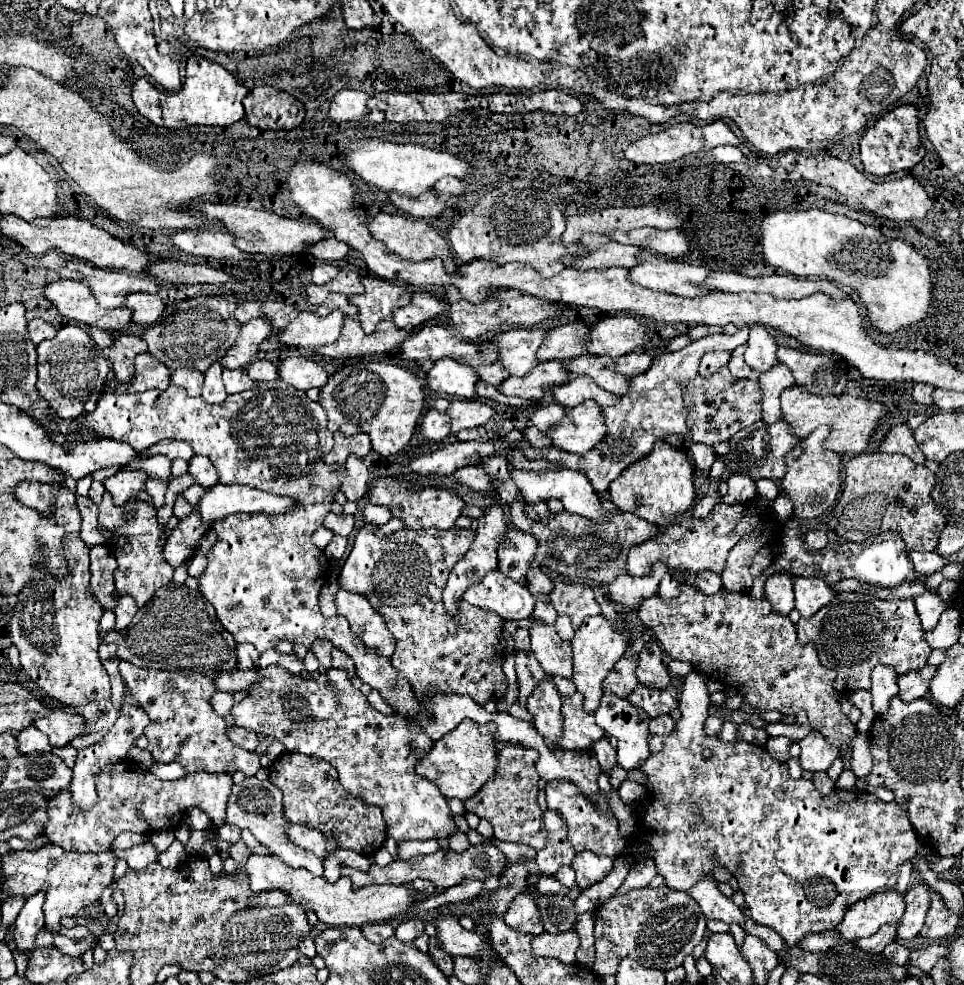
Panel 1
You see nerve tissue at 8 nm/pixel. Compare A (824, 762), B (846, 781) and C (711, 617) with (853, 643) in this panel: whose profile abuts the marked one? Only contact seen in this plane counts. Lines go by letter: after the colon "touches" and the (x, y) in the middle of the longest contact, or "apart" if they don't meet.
A: apart
B: apart
C: touches (819, 659)

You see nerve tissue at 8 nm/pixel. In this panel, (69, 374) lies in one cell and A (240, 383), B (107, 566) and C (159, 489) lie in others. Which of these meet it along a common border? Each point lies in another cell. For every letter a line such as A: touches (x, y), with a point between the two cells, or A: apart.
A: apart
B: apart
C: apart

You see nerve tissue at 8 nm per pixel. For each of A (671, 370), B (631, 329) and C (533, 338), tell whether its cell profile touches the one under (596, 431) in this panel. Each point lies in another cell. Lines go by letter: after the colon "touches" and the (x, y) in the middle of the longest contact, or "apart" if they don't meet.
A: touches (603, 438)
B: apart
C: apart

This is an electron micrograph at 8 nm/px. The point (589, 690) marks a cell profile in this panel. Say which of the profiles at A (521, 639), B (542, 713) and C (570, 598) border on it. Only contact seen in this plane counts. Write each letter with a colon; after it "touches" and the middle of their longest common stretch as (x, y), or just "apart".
A: apart
B: apart
C: touches (585, 618)

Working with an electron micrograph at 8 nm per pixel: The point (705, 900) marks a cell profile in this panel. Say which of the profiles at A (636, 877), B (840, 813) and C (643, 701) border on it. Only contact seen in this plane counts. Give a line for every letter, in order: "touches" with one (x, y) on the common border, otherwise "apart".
A: apart
B: touches (698, 881)
C: apart

